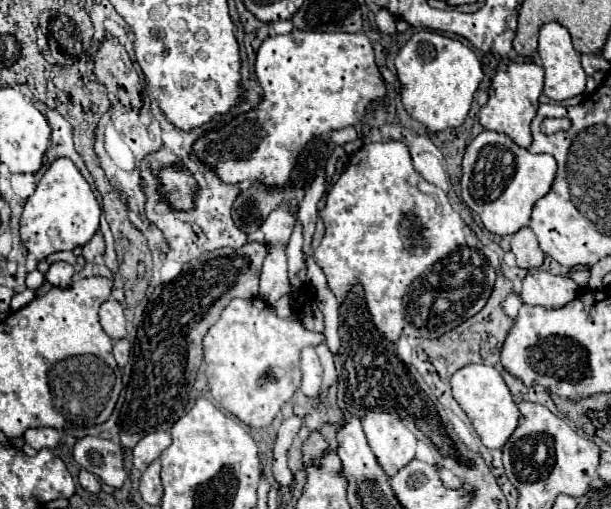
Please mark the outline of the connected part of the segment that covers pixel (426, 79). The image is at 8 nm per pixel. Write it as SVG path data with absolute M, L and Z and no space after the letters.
M417 31L395 57L395 67L397 79L403 83L403 107L413 119L423 123L431 133L463 125L471 109L473 95L483 79L481 63L467 45L435 31Z

